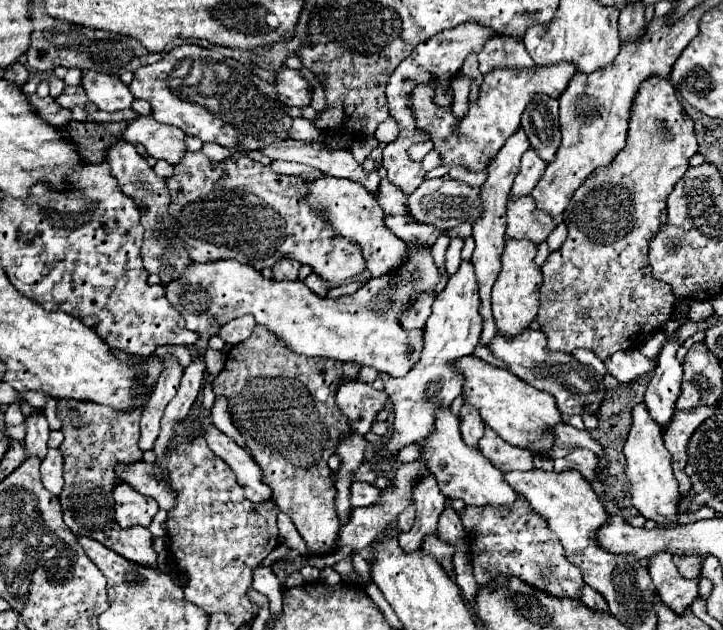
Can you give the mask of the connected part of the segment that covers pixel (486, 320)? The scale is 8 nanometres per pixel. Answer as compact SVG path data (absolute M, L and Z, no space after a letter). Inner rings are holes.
M523 126L517 128L517 132L513 136L507 138L505 146L497 152L497 156L487 164L487 180L481 186L479 192L479 200L483 206L481 216L475 220L473 224L473 238L475 238L475 252L473 252L473 264L475 264L475 274L479 280L479 294L481 294L481 316L483 316L483 334L481 334L481 342L489 344L491 336L495 334L495 322L491 316L491 288L495 282L495 276L499 274L499 260L501 260L501 252L503 252L503 240L505 240L505 228L503 228L503 200L507 198L507 192L511 192L511 184L513 178L519 170L519 162L521 162L521 154L529 148L529 138L523 132Z

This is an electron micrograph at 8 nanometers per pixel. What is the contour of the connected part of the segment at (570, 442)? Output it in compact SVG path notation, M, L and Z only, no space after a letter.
M559 422L557 426L551 428L551 436L553 436L553 446L543 452L549 458L563 458L571 448L589 448L591 452L595 452L599 458L603 456L603 448L589 436L587 430L575 430L571 424Z

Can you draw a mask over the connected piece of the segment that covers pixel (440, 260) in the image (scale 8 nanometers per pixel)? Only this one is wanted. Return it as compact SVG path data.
M443 234L437 238L435 244L432 246L433 259L435 260L435 264L437 264L437 267L441 272L442 278L441 282L439 282L439 284L437 284L437 286L435 287L435 291L437 293L443 290L449 278L449 275L447 274L445 269L445 253L449 242L450 237L446 234Z

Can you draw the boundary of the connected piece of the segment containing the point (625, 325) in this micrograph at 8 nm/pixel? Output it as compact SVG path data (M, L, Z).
M653 76L645 80L633 100L631 120L627 132L627 144L615 158L611 168L599 168L593 172L581 188L577 188L571 204L563 212L563 222L569 228L569 236L563 246L551 252L541 266L543 284L539 288L539 314L537 322L547 334L549 348L571 354L575 348L595 352L597 358L607 360L619 350L639 348L643 340L673 318L675 294L669 284L651 276L647 260L649 244L663 228L663 216L667 216L667 196L677 180L689 168L689 158L697 154L697 140L693 132L693 120L685 114L677 100L675 88L667 78Z

